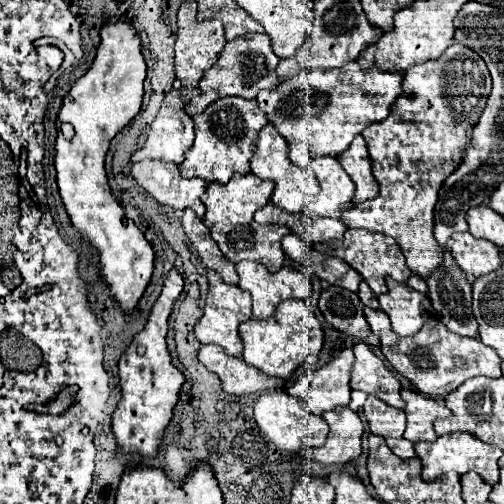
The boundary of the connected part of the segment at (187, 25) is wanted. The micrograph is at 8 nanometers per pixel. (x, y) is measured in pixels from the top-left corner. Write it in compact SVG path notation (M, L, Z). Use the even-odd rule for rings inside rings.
M180 6L178 10L178 38L176 38L176 80L184 86L184 88L196 88L200 78L204 76L204 70L208 70L210 66L216 64L218 56L220 56L220 50L224 48L226 44L226 38L224 38L224 26L222 26L222 20L204 20L204 22L198 22L196 20L196 6Z

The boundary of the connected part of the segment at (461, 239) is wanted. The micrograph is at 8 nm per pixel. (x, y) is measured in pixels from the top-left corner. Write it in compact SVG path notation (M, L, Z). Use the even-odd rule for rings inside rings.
M470 232L454 234L448 242L448 248L458 262L458 266L472 276L484 276L502 266L500 250L488 240L478 240Z

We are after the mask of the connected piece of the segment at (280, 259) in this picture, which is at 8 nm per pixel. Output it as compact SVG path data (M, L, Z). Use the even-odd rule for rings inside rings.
M236 174L228 184L212 182L208 184L202 204L206 206L204 224L210 228L212 238L216 240L218 248L230 262L252 260L260 262L268 268L268 272L278 272L284 266L284 252L280 240L290 232L286 226L270 226L270 224L256 224L254 212L260 210L264 204L270 202L272 184L268 180L260 180L254 174Z

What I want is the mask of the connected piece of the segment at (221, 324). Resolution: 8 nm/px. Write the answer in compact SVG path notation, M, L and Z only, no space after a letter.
M208 270L208 282L210 282L210 292L208 292L208 298L206 298L204 314L198 322L198 326L194 328L194 336L202 344L222 346L228 356L242 356L242 340L238 338L238 326L244 320L252 318L252 298L248 296L248 292L240 290L238 286L224 284L222 278L212 270Z

